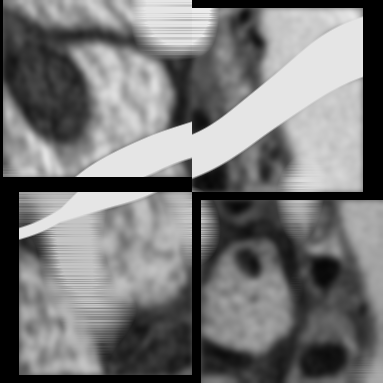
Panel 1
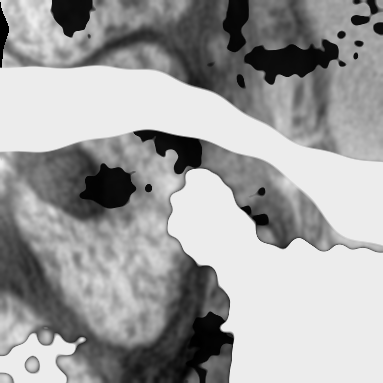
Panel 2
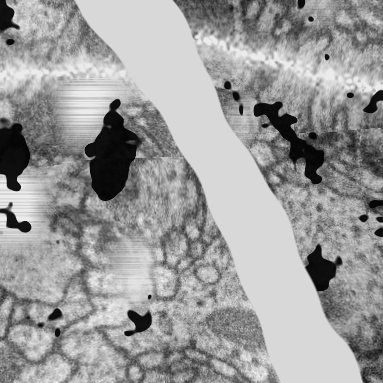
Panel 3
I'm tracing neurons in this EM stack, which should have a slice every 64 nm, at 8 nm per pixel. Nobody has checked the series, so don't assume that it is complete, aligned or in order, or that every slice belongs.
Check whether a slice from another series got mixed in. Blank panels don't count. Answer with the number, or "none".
3

